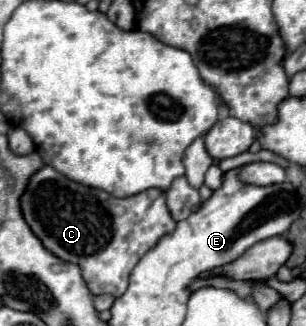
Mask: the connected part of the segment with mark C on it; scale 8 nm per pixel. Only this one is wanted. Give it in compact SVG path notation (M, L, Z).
M43 166L33 174L21 198L21 208L27 224L41 238L47 250L57 254L61 260L79 264L93 294L111 294L115 298L125 294L129 274L143 254L147 254L161 236L173 232L177 226L173 216L169 220L165 194L157 188L119 200L103 190L77 184L55 172L51 166Z

